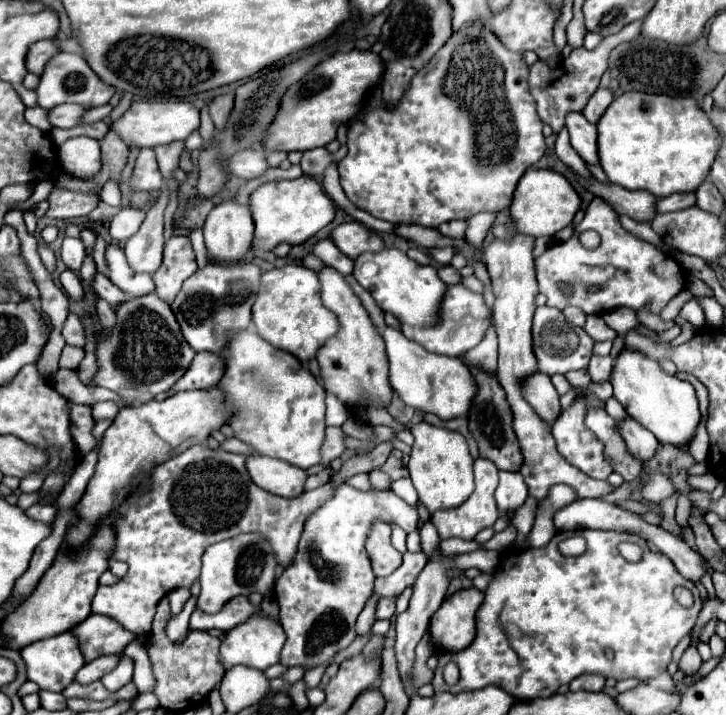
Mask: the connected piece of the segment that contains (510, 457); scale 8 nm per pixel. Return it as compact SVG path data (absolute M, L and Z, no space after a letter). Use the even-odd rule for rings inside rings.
M473 370L473 376L477 380L479 392L477 392L473 406L471 406L471 412L469 412L469 430L479 444L479 454L483 458L489 458L491 462L495 462L495 466L499 470L517 472L523 464L523 456L519 450L517 436L513 432L513 412L509 408L505 392L503 392L503 388L495 376L479 372L479 370Z

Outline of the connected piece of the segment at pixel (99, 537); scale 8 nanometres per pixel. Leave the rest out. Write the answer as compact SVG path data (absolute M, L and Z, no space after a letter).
M115 512L101 524L101 528L95 534L95 540L91 540L91 548L87 548L87 552L83 552L79 560L67 560L67 556L57 556L53 566L41 578L35 592L15 612L3 618L1 636L7 648L21 650L33 642L67 632L91 614L91 600L99 586L97 580L107 570L109 552L113 548L113 530L111 530L113 516Z

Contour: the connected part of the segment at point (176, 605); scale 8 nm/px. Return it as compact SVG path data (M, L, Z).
M177 588L177 590L169 592L167 598L169 598L169 602L171 602L171 612L173 612L173 616L183 610L183 604L189 600L189 596L191 596L189 588Z

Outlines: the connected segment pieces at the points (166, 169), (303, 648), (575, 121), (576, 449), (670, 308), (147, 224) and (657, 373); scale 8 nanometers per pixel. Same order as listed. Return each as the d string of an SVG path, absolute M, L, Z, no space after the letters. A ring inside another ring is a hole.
M173 142L171 146L155 148L159 172L163 174L165 180L175 180L173 172L179 168L179 158L181 158L183 150L185 150L185 142Z
M341 484L335 496L305 522L297 554L275 582L279 620L287 632L287 642L281 650L283 666L301 666L303 670L323 666L357 638L357 616L371 596L375 580L365 552L367 528L375 518L387 524L395 522L405 532L417 530L419 520L417 510L393 490L361 492Z
M571 112L567 116L567 130L571 136L571 146L587 164L599 164L597 154L597 128L587 124L585 116L579 112Z
M579 396L559 414L551 432L559 454L569 464L597 480L605 480L611 474L611 466L603 458L603 444L583 424L583 404L579 404Z
M687 290L687 292L683 292L683 296L677 296L671 304L667 304L667 308L663 308L663 312L661 312L661 318L665 320L665 322L669 322L669 320L677 320L677 316L679 316L679 310L683 308L683 304L687 302L687 300L691 300L693 298L693 294Z
M161 188L155 202L147 210L147 218L127 242L125 242L125 256L135 272L153 274L161 266L163 258L163 212L169 204L171 192Z
M623 350L613 368L613 396L621 402L625 412L641 426L651 430L661 444L671 444L679 450L687 450L695 438L697 424L701 420L695 388L677 376L665 374L659 364L641 352Z

